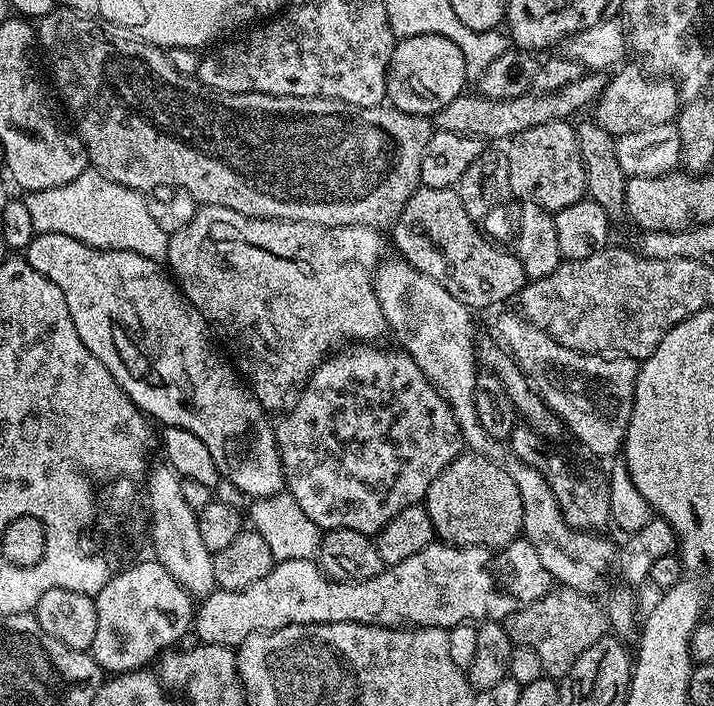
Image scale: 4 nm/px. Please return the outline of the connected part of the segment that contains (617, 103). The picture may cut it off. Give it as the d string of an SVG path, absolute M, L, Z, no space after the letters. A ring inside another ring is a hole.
M621 67L617 76L609 79L606 90L594 105L595 123L602 126L613 138L634 134L634 130L646 130L646 126L662 126L675 121L677 112L682 107L679 88L668 78L643 76L636 68ZM656 79L656 80L651 80Z

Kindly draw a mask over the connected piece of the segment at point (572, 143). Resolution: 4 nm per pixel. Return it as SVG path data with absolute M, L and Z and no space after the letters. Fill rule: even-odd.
M568 120L530 126L530 130L522 130L522 134L512 137L506 151L510 162L510 190L517 201L533 200L554 214L585 199L586 170L578 150L575 127L570 126Z

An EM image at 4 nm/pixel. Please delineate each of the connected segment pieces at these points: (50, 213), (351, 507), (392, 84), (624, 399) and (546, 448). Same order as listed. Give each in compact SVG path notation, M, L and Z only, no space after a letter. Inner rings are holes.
M89 170L78 174L74 182L66 182L66 186L54 186L50 190L38 190L27 193L23 197L26 210L30 210L30 219L34 222L37 234L62 234L66 238L78 238L78 242L86 242L91 248L113 248L123 252L142 254L157 262L167 261L168 238L170 233L162 230L158 222L150 215L150 206L143 191L127 188L102 173Z
M352 346L349 347L352 348L349 352L337 351L329 355L308 377L302 391L295 397L290 411L284 414L289 414L289 416L281 415L279 417L281 420L277 419L274 424L276 445L284 467L286 491L288 495L295 498L298 506L302 506L302 514L306 514L306 518L310 518L310 522L314 522L322 530L345 528L346 530L358 530L358 534L375 537L376 533L382 530L382 526L386 526L390 518L402 514L406 506L423 504L434 478L438 478L438 474L442 474L442 470L446 470L446 466L450 466L450 462L454 462L454 458L461 456L466 448L460 427L450 406L441 398L439 390L428 381L426 374L418 370L418 366L408 357L408 353L397 350L395 347L392 347L393 349L376 347L380 346Z
M422 34L405 40L397 39L388 67L388 95L391 107L415 116L435 117L442 106L454 102L469 83L462 50L450 38L438 34Z
M515 311L504 312L496 320L496 336L516 365L527 374L536 392L548 403L548 408L565 429L572 431L572 436L588 452L596 456L612 458L624 447L624 439L630 426L634 394L636 393L637 361L630 356L619 354L589 354L570 350L570 346L562 346L550 334L534 327L523 315Z
M518 426L512 431L510 445L512 444L511 455L515 459L529 464L534 470L538 470L546 478L550 490L554 490L554 498L562 510L562 518L571 528L582 528L585 530L600 530L605 523L611 521L610 494L608 493L607 479L583 480L580 476L572 473L568 460L556 448L551 448L549 441L540 433L527 426Z

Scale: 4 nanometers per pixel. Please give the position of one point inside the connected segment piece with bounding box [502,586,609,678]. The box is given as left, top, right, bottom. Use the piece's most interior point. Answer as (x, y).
(560, 626)

